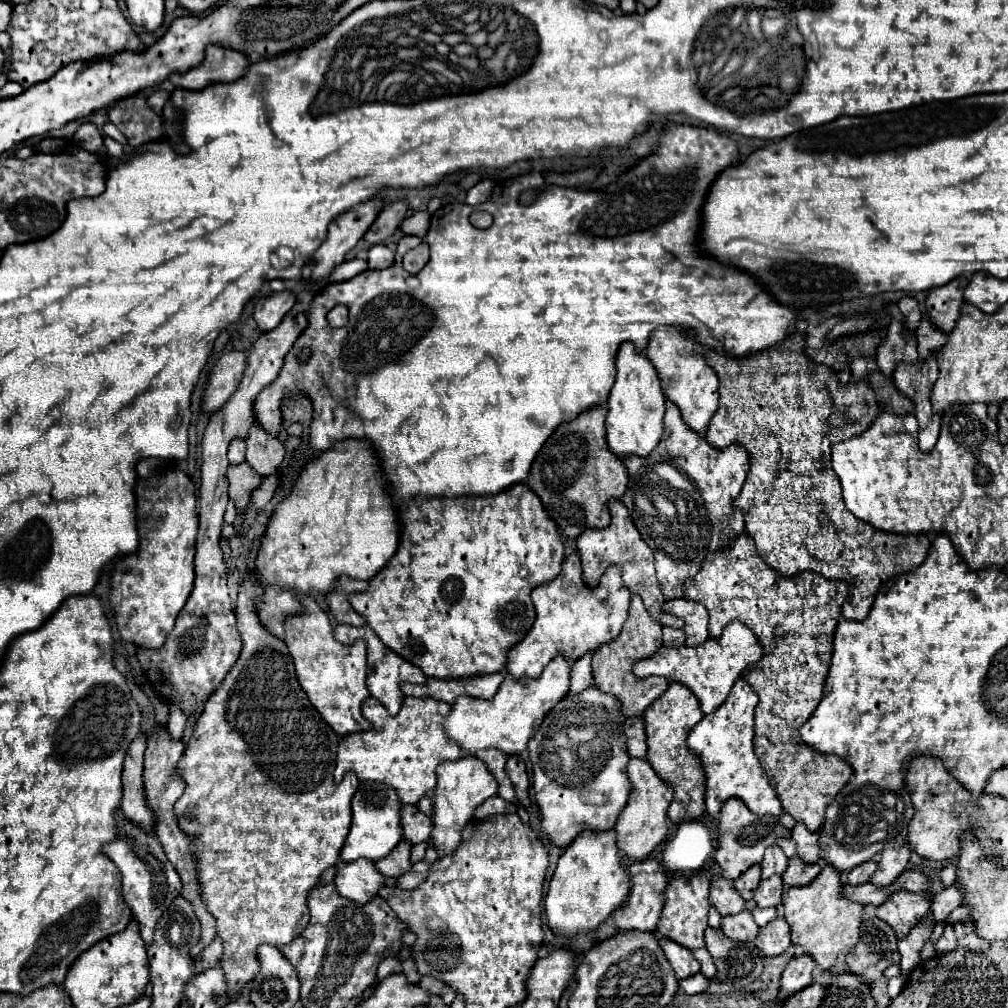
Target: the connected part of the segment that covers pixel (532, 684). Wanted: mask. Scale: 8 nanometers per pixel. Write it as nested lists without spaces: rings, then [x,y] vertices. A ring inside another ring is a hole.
[[[553,658],[553,662],[545,666],[541,678],[521,678],[521,682],[513,682],[513,678],[505,676],[499,692],[491,700],[461,696],[443,720],[443,730],[453,742],[461,746],[461,750],[471,754],[485,748],[497,748],[503,754],[521,754],[527,750],[527,742],[541,726],[547,712],[567,696],[569,670],[571,664],[565,662],[565,658]]]

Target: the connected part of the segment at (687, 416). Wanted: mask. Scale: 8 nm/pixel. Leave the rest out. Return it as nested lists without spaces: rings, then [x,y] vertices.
[[[661,326],[649,338],[647,358],[651,360],[651,364],[657,370],[657,376],[661,380],[661,390],[663,390],[665,398],[671,400],[681,410],[683,422],[691,430],[703,434],[707,430],[707,424],[709,424],[711,416],[717,410],[719,382],[717,382],[717,374],[713,372],[713,368],[709,368],[705,364],[705,358],[701,356],[699,344],[693,340],[693,336],[685,334],[679,328]]]

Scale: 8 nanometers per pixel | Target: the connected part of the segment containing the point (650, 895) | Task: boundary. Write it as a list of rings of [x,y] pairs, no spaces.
[[[641,860],[641,862],[633,862],[627,868],[627,874],[631,878],[631,894],[627,898],[627,902],[621,906],[621,910],[613,912],[613,922],[617,926],[617,930],[641,930],[641,932],[655,932],[657,930],[657,920],[661,916],[661,908],[663,908],[663,890],[667,886],[667,872],[663,870],[661,862],[657,860]]]

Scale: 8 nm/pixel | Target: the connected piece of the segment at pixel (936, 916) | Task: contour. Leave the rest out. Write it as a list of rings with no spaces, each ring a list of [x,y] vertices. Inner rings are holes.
[[[947,888],[933,898],[929,914],[937,924],[937,922],[943,922],[957,906],[961,906],[961,894],[957,894],[957,890],[953,890],[953,888]]]

